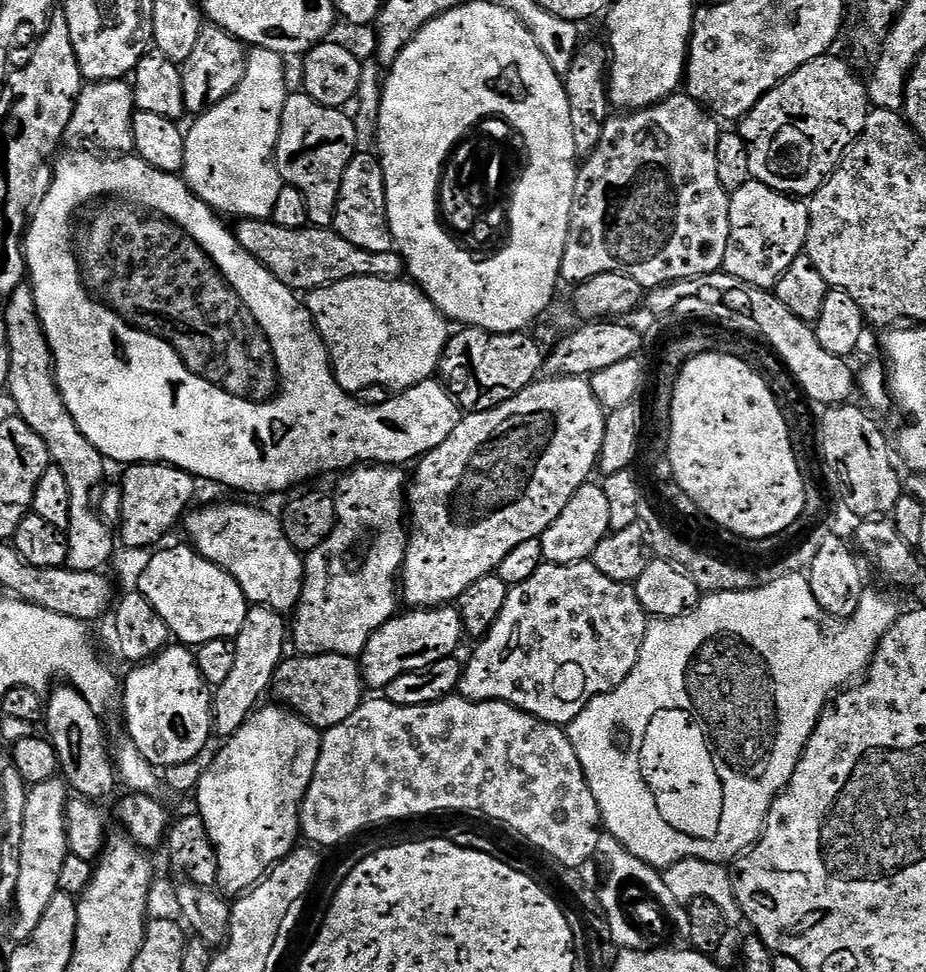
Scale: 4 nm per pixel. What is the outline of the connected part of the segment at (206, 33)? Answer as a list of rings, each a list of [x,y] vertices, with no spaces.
[[[211,22],[205,23],[190,58],[184,60],[180,69],[185,113],[198,117],[225,100],[246,74],[248,54],[249,49],[244,43],[234,38],[225,28],[219,28]]]

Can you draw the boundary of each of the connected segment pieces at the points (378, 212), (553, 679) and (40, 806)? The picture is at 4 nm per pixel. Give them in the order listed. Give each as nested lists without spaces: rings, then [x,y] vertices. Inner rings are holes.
[[[375,151],[356,153],[350,158],[342,174],[342,186],[332,228],[342,234],[346,242],[354,242],[354,246],[359,246],[361,250],[370,250],[374,254],[393,251],[394,245],[386,214],[386,182],[379,155]]]
[[[545,562],[526,582],[509,587],[502,614],[463,665],[459,695],[467,700],[501,700],[548,724],[567,726],[595,696],[614,690],[634,670],[649,623],[633,585],[606,578],[591,562]]]
[[[57,778],[45,784],[33,784],[28,789],[26,818],[22,822],[22,858],[18,862],[18,882],[14,897],[16,921],[12,924],[13,941],[23,942],[34,934],[50,898],[60,891],[58,878],[62,874],[62,862],[70,855],[68,850],[68,801],[70,788]]]

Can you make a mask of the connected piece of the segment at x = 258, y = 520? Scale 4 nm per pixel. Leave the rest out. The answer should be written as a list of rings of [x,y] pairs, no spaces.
[[[248,504],[196,506],[183,517],[182,528],[188,531],[191,547],[236,579],[249,605],[288,614],[300,603],[305,557],[290,546],[290,538],[286,538],[279,515],[271,516]]]

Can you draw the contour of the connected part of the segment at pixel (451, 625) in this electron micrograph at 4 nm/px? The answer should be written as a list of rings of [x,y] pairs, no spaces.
[[[459,607],[417,608],[405,613],[405,616],[393,616],[381,628],[374,630],[374,634],[370,634],[370,642],[366,642],[358,657],[360,672],[369,689],[386,690],[390,682],[394,682],[394,678],[402,678],[402,674],[426,670],[426,666],[434,666],[434,662],[442,662],[442,658],[456,656],[460,643],[466,640]]]

